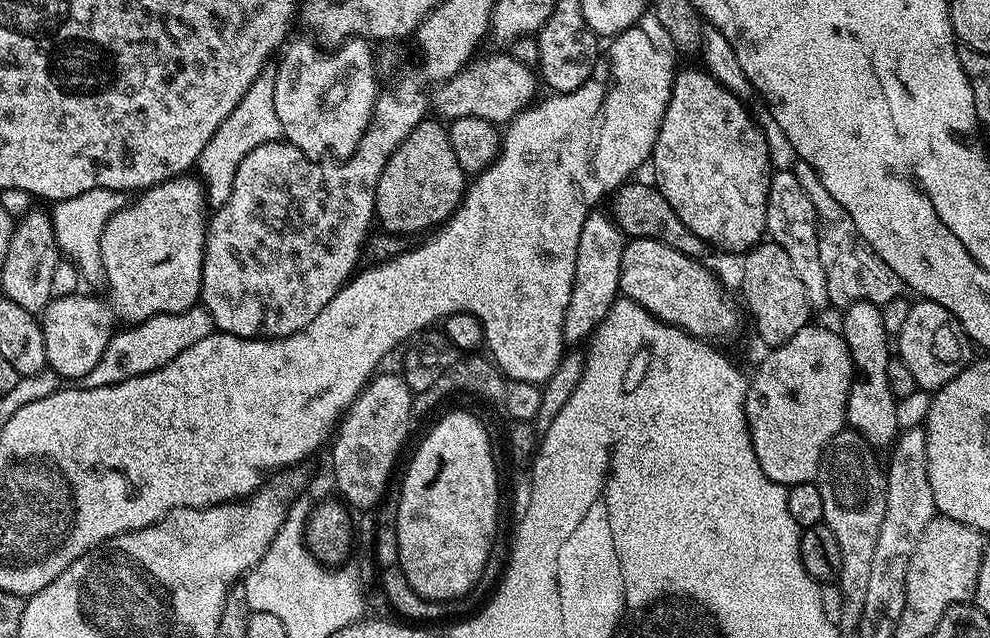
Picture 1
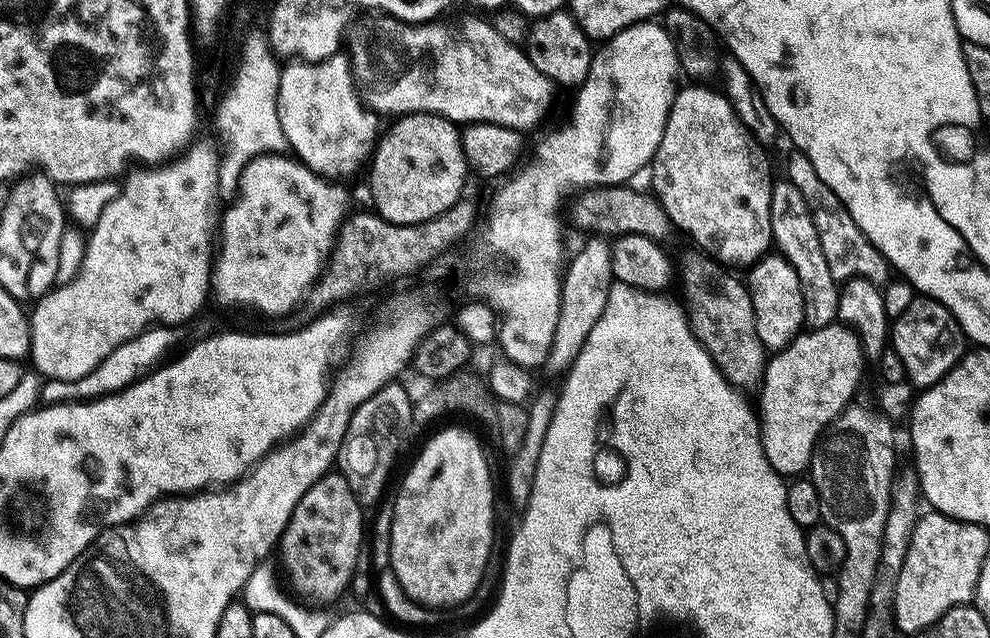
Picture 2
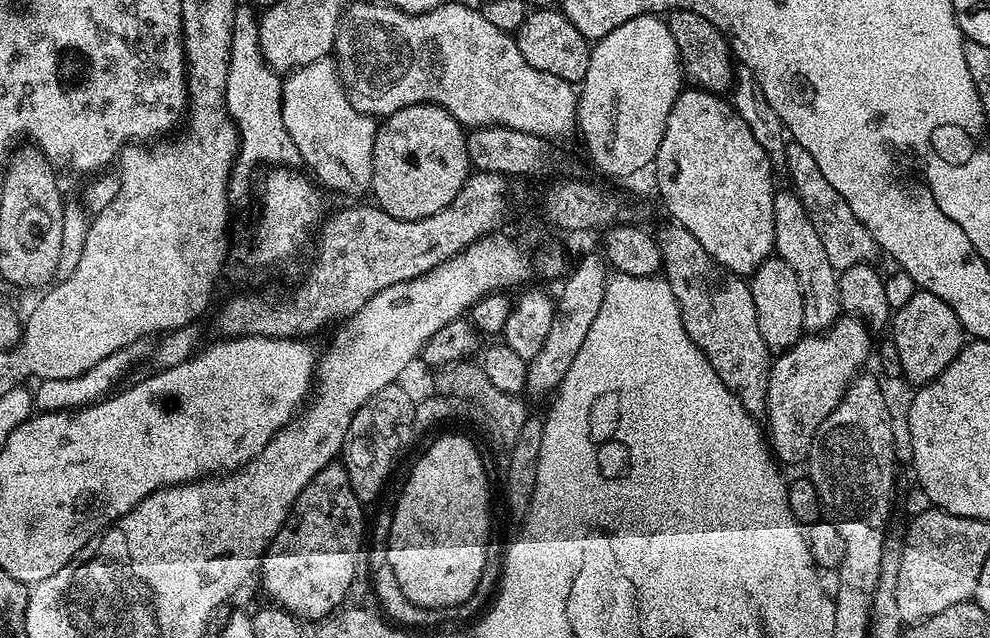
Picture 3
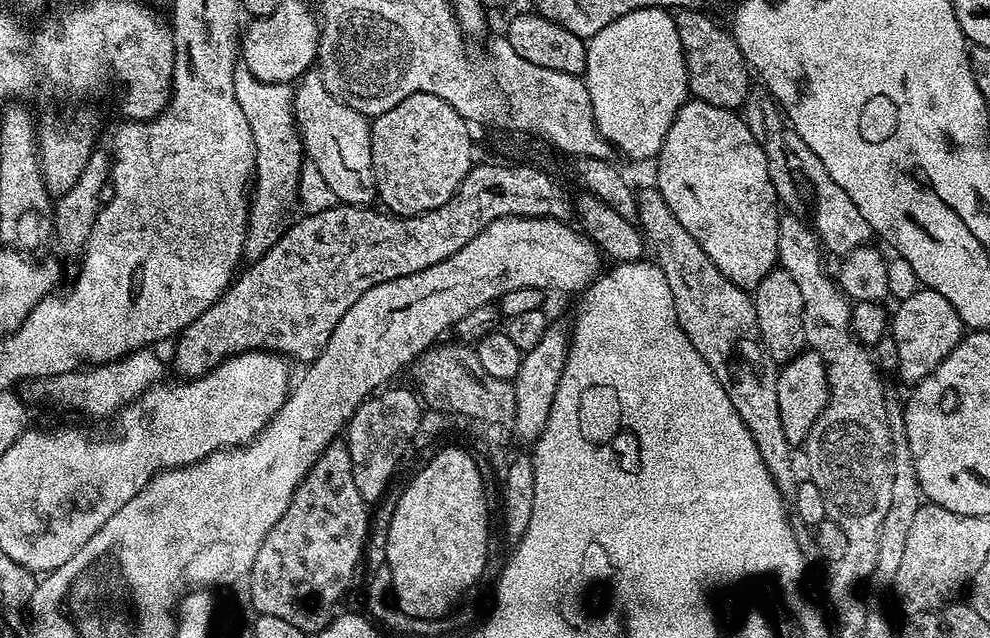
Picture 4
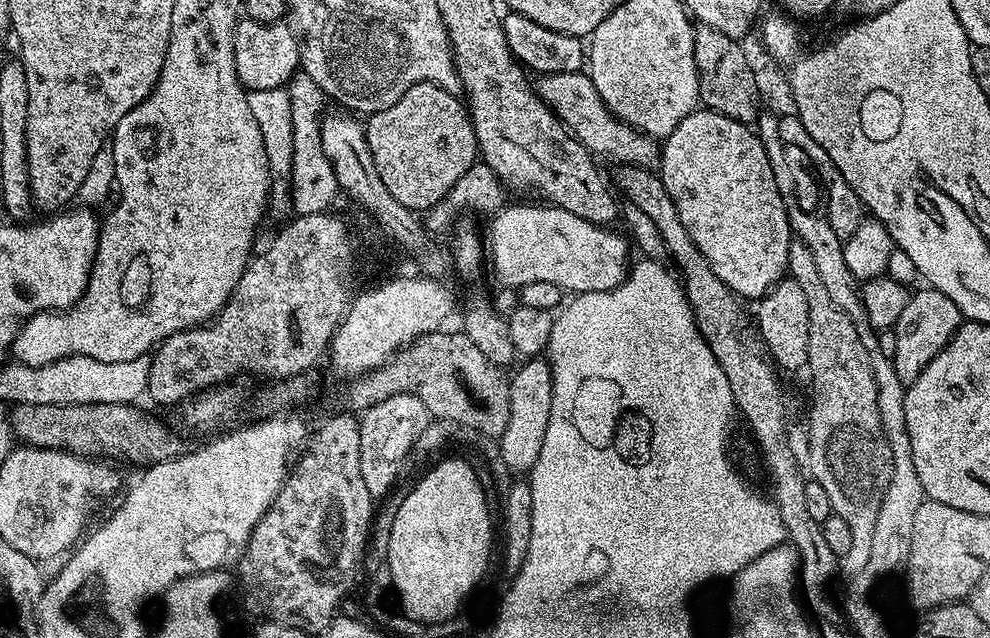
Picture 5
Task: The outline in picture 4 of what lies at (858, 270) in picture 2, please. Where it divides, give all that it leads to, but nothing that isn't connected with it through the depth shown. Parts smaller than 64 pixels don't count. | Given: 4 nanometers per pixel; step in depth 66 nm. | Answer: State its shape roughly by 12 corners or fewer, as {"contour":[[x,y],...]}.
{"contour":[[795,134],[786,147],[812,171],[810,216],[823,251],[836,258],[874,233],[822,162]]}

